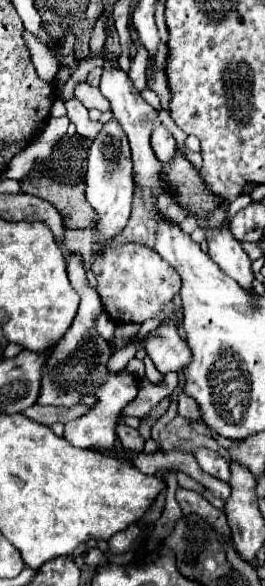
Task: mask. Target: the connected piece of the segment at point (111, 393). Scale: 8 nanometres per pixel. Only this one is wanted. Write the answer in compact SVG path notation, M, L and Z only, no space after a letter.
M110 374L108 380L106 380L106 384L94 394L96 400L98 400L98 404L96 404L88 414L84 414L82 418L72 420L70 424L66 424L64 438L66 438L70 444L76 444L78 448L90 448L90 450L108 452L108 450L114 446L114 440L116 440L114 424L116 424L118 418L120 418L120 410L122 410L130 400L134 400L136 390L138 390L136 378Z

